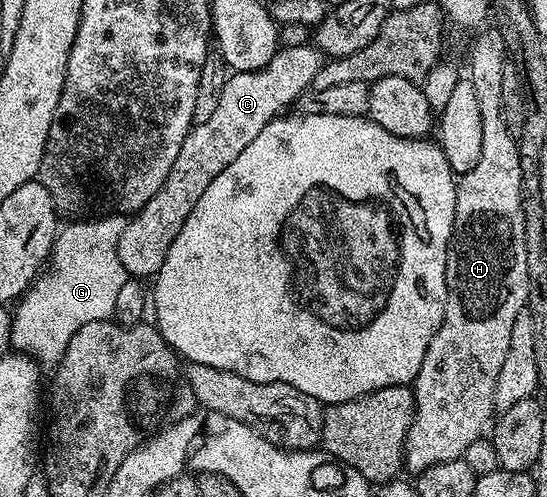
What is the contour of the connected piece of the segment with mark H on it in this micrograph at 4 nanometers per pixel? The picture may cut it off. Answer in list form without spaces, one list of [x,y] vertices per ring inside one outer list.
[[[495,28],[485,30],[473,42],[473,52],[469,56],[468,81],[475,84],[475,96],[479,100],[479,116],[483,120],[483,149],[479,155],[479,164],[471,168],[471,172],[460,175],[457,184],[457,203],[455,204],[455,224],[453,225],[453,235],[449,241],[449,255],[447,256],[447,300],[445,301],[445,311],[441,326],[435,332],[431,344],[427,348],[427,356],[423,356],[423,364],[419,368],[417,377],[413,379],[411,385],[415,396],[415,416],[411,420],[411,428],[407,432],[405,441],[405,460],[403,463],[406,471],[420,472],[431,468],[435,464],[450,462],[456,458],[464,459],[468,446],[480,438],[486,437],[490,433],[495,421],[495,409],[493,405],[497,402],[497,392],[499,392],[499,372],[503,368],[503,360],[507,360],[507,348],[511,344],[511,328],[515,324],[515,316],[519,316],[526,309],[529,300],[529,265],[527,264],[527,244],[525,243],[525,213],[521,207],[523,201],[523,187],[521,185],[521,161],[519,160],[518,139],[507,132],[507,124],[503,124],[503,64],[507,60],[505,52],[505,41],[503,36]]]

